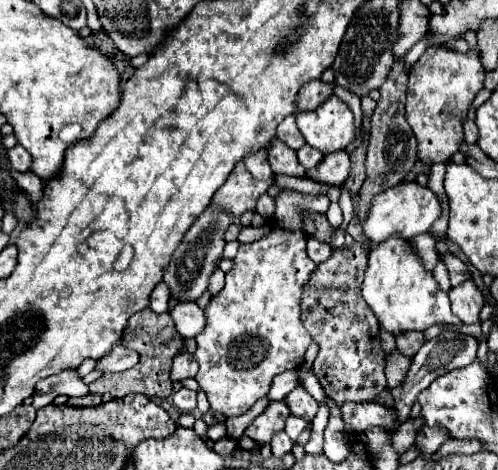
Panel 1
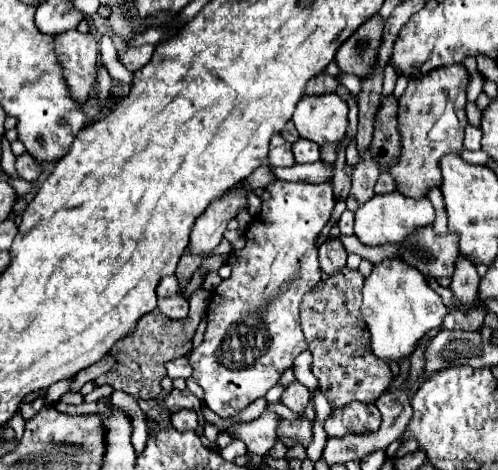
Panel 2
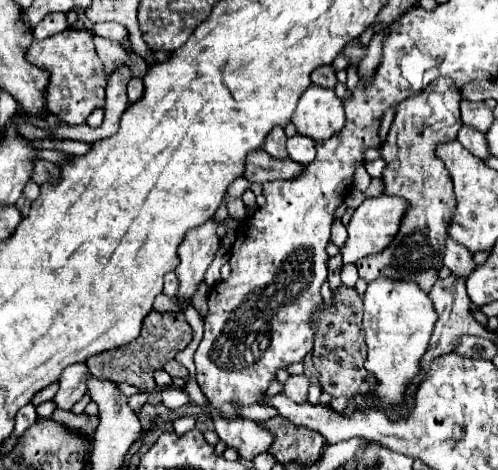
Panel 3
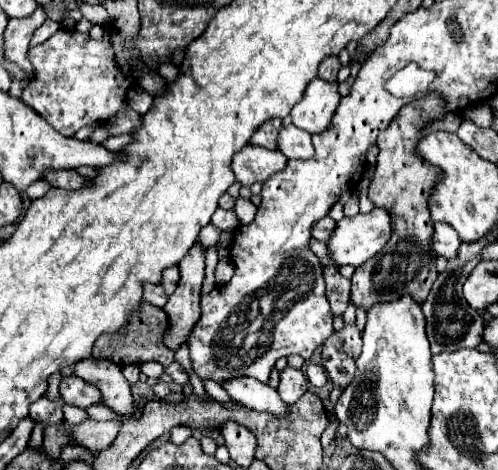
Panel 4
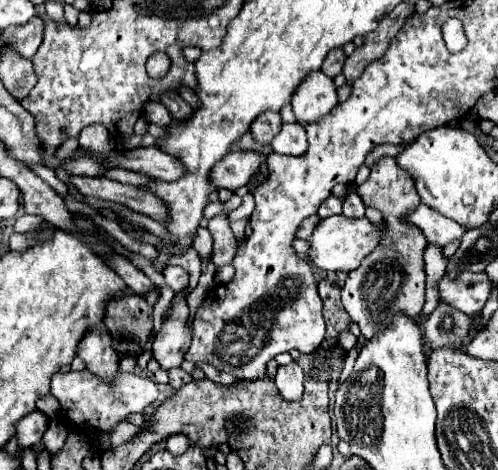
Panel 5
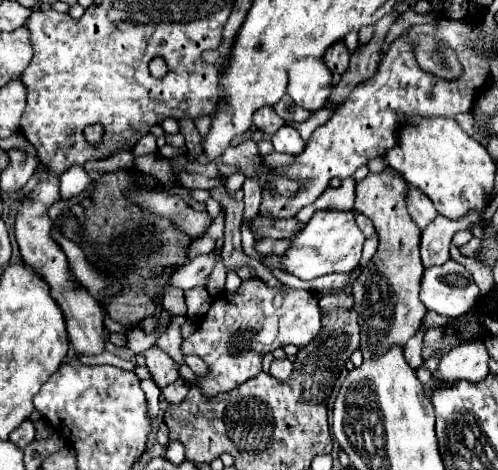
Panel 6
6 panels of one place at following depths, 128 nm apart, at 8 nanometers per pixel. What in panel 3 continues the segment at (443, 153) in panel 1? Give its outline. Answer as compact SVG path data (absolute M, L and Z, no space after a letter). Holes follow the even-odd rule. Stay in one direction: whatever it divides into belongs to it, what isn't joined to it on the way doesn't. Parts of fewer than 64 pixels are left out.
M440 78L432 82L424 92L404 100L396 108L394 122L390 132L380 148L380 158L386 162L382 170L382 184L384 194L400 196L408 202L408 212L404 212L404 220L400 224L400 232L396 240L384 248L384 252L376 256L368 256L358 262L358 274L368 284L380 276L392 280L412 280L424 292L430 292L434 282L438 280L438 270L442 268L444 256L444 238L448 234L448 218L454 212L454 192L448 170L436 158L436 146L440 142L448 142L456 138L458 128L462 126L460 120L460 92L456 90L454 82L448 78ZM430 90L438 90L444 96L444 104L430 108L426 104Z

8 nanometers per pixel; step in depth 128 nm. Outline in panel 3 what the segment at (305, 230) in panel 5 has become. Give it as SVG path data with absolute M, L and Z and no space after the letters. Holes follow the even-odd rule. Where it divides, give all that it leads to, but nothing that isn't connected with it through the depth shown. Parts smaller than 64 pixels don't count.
M340 220L332 222L332 234L330 234L330 242L334 242L338 248L342 248L342 240L346 240L346 226Z

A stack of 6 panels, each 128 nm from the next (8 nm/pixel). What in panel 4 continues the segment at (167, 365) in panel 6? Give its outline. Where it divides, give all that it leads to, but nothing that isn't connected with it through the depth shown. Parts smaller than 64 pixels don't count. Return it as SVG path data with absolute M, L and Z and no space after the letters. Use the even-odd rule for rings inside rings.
M194 244L194 248L184 256L184 260L178 264L180 266L180 284L176 292L168 298L168 304L164 306L164 312L168 312L168 332L164 332L164 344L168 348L178 350L188 336L192 334L198 318L200 318L200 288L204 282L204 248L200 244Z

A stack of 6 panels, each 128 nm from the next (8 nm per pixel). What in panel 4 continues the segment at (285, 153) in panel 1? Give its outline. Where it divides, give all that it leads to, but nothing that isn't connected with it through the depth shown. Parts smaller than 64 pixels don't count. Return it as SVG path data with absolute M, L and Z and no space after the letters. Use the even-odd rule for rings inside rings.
M268 120L268 124L260 124L260 128L256 130L256 136L252 136L250 144L262 146L268 150L276 150L276 138L278 138L280 128L282 128L282 120Z

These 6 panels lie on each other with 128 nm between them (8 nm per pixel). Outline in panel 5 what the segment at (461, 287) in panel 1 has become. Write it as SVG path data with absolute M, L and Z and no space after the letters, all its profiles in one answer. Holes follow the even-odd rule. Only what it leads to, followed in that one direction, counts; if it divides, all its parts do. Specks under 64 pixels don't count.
M420 204L412 212L410 220L412 220L412 224L416 224L422 230L422 234L426 236L428 242L440 244L440 246L446 246L448 242L458 240L466 232L466 228L460 228L460 224L440 216L436 210L428 208L426 204Z

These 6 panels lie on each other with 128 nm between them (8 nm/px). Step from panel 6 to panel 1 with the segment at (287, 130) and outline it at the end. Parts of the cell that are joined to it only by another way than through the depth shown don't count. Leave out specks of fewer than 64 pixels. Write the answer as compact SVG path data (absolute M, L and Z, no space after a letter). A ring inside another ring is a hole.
M304 144L300 150L298 150L298 162L304 166L304 168L314 168L318 162L322 160L322 154L316 152L316 148Z

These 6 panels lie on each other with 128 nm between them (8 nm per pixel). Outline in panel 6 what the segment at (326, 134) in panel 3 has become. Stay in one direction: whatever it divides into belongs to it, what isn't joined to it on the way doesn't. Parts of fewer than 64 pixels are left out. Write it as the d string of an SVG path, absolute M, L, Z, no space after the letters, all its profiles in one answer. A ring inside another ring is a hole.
M300 58L288 68L288 94L306 110L320 110L332 92L332 72L324 60Z

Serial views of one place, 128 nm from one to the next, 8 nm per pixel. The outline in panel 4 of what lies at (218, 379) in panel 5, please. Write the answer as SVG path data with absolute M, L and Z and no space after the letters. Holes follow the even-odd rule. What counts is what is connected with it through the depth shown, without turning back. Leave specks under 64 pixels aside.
M240 378L240 380L226 380L222 384L222 388L230 394L232 400L258 410L258 412L270 412L274 416L286 416L288 408L282 402L282 398L278 396L278 392L274 388L270 388L268 384L256 382L254 378Z

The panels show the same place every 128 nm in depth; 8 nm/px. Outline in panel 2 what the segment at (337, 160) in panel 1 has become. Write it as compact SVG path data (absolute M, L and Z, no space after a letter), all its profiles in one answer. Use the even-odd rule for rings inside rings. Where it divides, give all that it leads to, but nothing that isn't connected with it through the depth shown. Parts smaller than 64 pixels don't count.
M322 162L294 164L292 168L270 168L270 172L272 176L276 176L276 180L286 182L320 182L334 176L334 168Z

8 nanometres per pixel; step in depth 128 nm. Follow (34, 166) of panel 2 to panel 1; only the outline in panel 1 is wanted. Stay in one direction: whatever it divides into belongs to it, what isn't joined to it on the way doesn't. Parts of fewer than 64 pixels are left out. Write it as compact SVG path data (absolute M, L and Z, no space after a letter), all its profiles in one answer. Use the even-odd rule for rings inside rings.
M16 144L14 148L8 150L8 156L10 156L10 162L12 162L14 170L18 170L18 172L28 172L30 170L32 158L30 158L30 152L24 150L24 146Z

